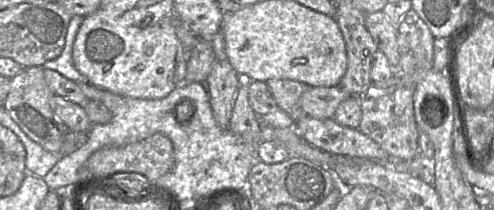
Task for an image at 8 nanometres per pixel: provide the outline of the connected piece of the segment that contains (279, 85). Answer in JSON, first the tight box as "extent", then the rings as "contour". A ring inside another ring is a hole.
{"extent":[267,79,309,122],"contour":[[[271,79],[267,85],[278,107],[287,112],[294,122],[307,116],[300,106],[300,98],[309,85],[290,79]]]}

